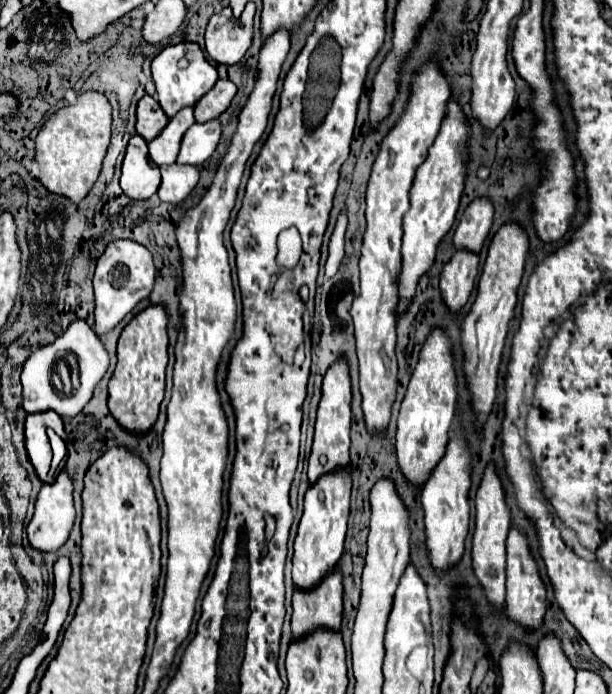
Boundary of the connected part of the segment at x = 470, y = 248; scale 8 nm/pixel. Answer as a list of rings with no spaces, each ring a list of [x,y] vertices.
[[[489,198],[473,200],[467,206],[461,222],[455,228],[453,246],[457,250],[467,250],[467,252],[479,254],[481,248],[483,248],[483,242],[489,234],[491,222],[493,222],[493,204],[491,204],[491,200]]]

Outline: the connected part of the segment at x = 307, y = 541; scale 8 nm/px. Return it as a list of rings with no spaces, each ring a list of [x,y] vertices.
[[[339,468],[331,474],[319,478],[305,494],[305,512],[301,516],[301,524],[295,538],[295,554],[293,554],[293,584],[299,590],[315,588],[329,570],[335,570],[341,554],[343,540],[347,532],[349,518],[349,494],[351,494],[351,470]]]

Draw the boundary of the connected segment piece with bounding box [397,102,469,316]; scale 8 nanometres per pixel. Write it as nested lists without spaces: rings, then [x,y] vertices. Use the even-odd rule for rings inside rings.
[[[457,102],[449,104],[449,114],[443,120],[439,136],[435,144],[429,148],[427,160],[415,172],[413,188],[409,194],[411,208],[403,216],[403,248],[401,248],[401,272],[397,276],[399,288],[399,302],[397,302],[397,316],[405,314],[409,304],[413,302],[419,278],[433,266],[437,246],[441,238],[451,230],[455,222],[455,214],[459,208],[459,198],[463,192],[465,182],[465,160],[467,160],[467,142],[469,126]]]

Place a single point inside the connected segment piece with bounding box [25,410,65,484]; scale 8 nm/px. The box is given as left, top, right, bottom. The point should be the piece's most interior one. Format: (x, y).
(36, 442)

